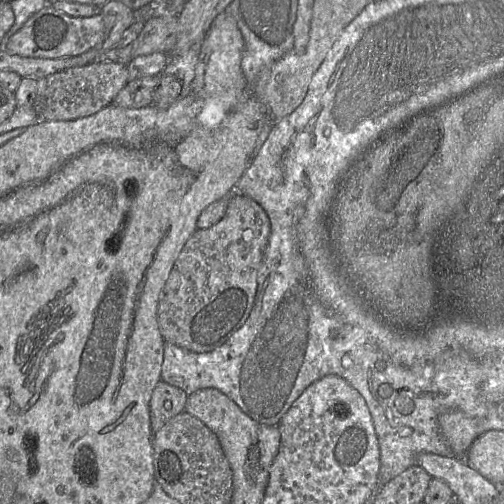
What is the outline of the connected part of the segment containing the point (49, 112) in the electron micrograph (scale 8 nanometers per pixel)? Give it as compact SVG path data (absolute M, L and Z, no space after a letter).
M116 62L90 63L67 69L37 80L34 109L38 121L66 121L91 116L113 103L128 83L128 64Z

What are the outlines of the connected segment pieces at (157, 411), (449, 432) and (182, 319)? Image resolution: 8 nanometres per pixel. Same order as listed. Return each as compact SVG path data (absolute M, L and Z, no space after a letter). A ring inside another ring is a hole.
M162 380L158 382L149 402L150 424L153 434L174 416L185 411L188 397L189 395L182 389Z
M451 409L438 418L442 435L456 455L466 455L473 442L479 437L477 428L483 420L471 417L464 412Z
M237 195L223 218L206 230L196 230L178 256L158 305L158 324L166 343L194 352L209 352L224 344L247 320L258 289L258 271L271 233L268 215L255 201Z

